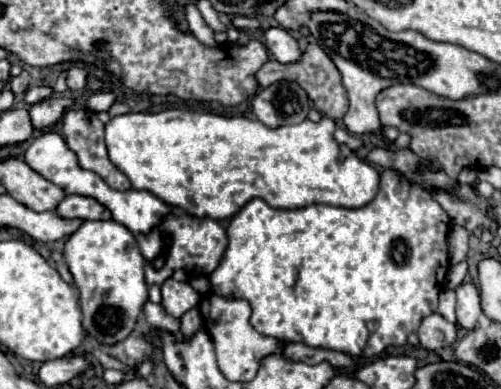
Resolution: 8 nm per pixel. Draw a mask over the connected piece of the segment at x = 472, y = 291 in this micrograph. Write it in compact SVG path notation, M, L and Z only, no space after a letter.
M469 282L469 284L457 286L455 292L457 292L457 324L465 330L473 330L481 314L479 290L475 284Z

